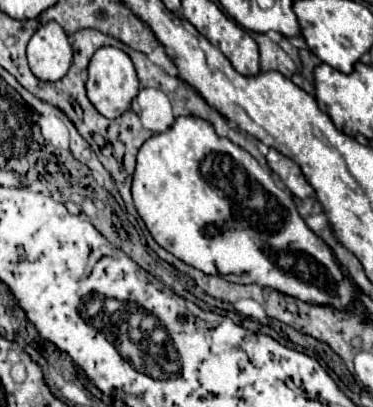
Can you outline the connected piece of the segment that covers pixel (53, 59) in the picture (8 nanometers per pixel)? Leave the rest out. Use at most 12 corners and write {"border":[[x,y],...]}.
{"border":[[55,21],[27,45],[37,79],[63,79],[73,61],[69,37]]}

